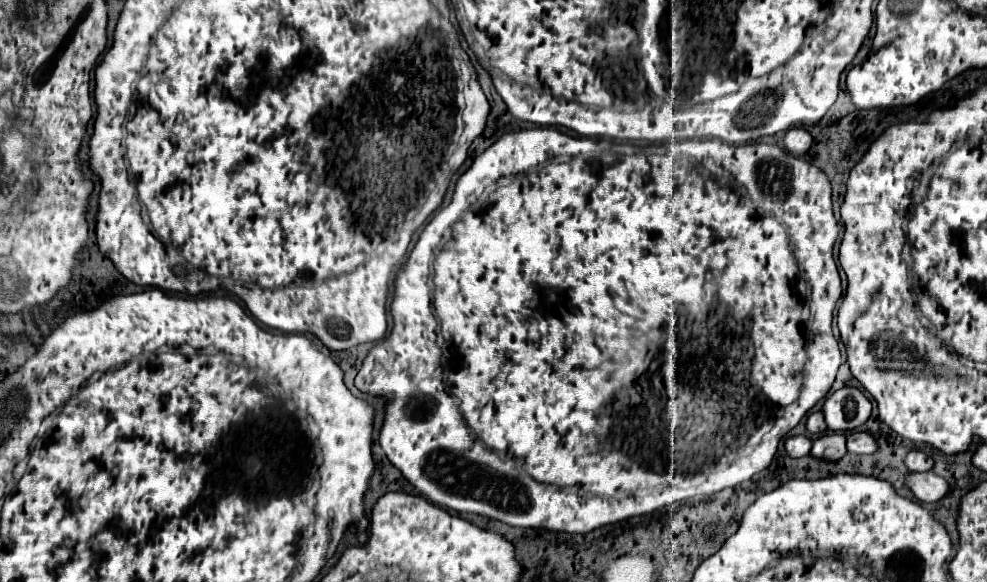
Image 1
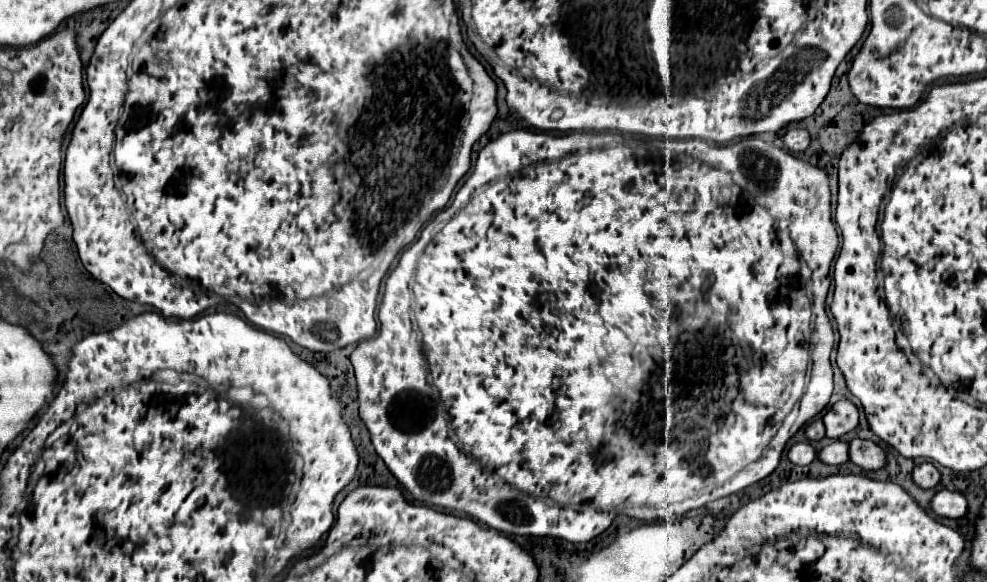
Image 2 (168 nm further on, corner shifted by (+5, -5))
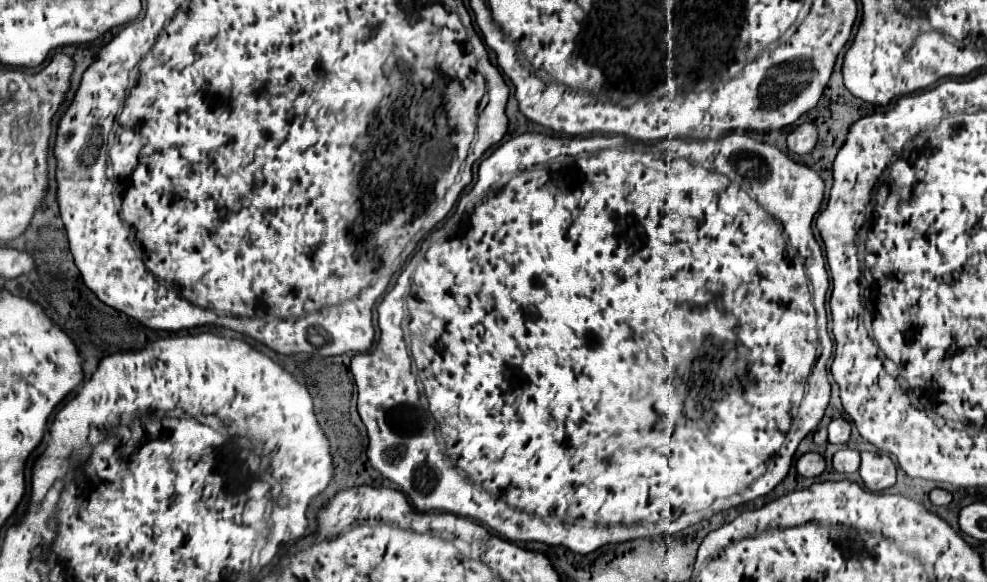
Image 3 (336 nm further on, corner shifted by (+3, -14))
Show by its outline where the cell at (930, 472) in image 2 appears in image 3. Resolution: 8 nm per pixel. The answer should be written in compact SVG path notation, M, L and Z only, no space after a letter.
M935 488L935 490L929 494L929 498L931 498L931 502L933 502L935 506L945 506L945 504L949 504L949 502L953 500L951 492L947 492L947 490L939 490L939 488Z

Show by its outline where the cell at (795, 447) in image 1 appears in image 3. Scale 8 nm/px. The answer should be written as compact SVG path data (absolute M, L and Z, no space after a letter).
M807 452L797 460L797 472L805 478L815 478L825 470L825 458L817 452Z

